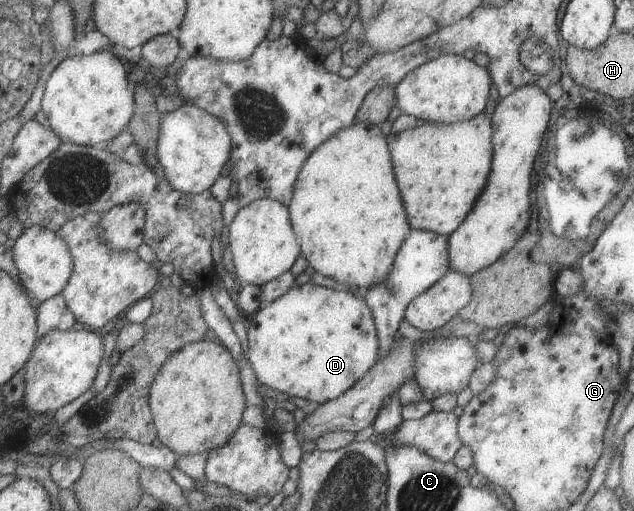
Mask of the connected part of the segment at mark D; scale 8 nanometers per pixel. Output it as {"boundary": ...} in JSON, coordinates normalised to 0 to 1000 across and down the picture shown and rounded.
{"boundary":[[[491,552],[407,603],[388,650],[388,697],[409,751],[502,791],[554,761],[598,703],[588,618],[571,577]]]}

